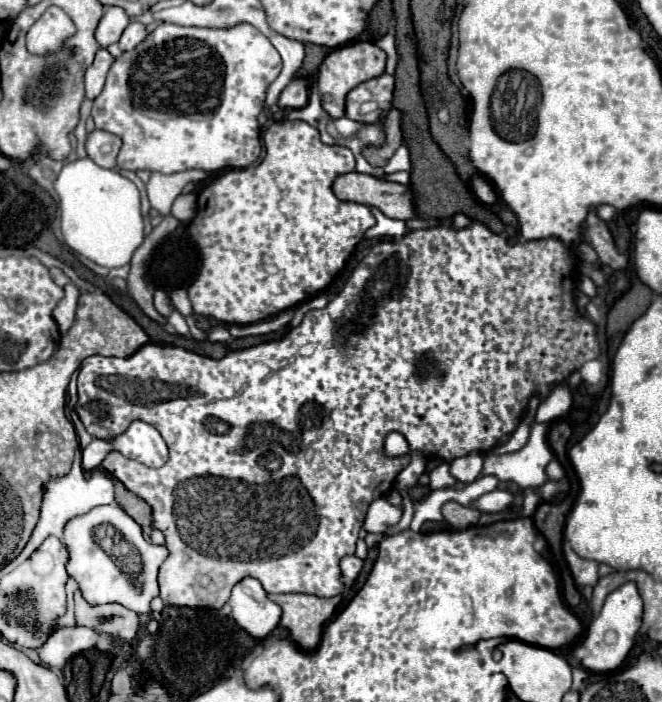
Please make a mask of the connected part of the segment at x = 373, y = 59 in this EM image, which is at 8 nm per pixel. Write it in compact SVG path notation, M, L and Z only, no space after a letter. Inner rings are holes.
M355 42L355 44L335 48L323 60L323 64L319 66L317 88L319 88L319 94L323 96L323 110L331 118L343 118L345 116L345 98L347 98L349 90L359 86L361 82L367 82L371 78L381 76L385 72L385 62L387 62L385 52L379 46L371 44L371 42ZM327 96L331 96L331 100Z

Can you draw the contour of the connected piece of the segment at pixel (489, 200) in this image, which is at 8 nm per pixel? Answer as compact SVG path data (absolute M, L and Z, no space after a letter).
M475 176L475 178L473 178L473 192L475 192L477 198L479 198L481 202L485 202L485 204L493 204L493 202L495 202L495 192L493 192L491 184L489 184L485 178L481 178L481 176Z

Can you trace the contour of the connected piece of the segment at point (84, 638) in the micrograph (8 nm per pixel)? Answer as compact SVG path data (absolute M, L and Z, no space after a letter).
M59 626L49 640L39 648L39 658L51 668L63 668L69 658L93 648L101 638L115 638L113 634L95 632L93 628L63 628Z

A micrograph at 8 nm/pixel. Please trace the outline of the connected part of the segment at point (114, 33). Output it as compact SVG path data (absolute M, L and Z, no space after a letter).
M107 6L103 18L101 18L99 26L97 26L95 38L101 44L101 48L105 48L109 44L119 42L123 30L127 26L129 26L129 16L125 14L125 10L119 8L119 6Z

